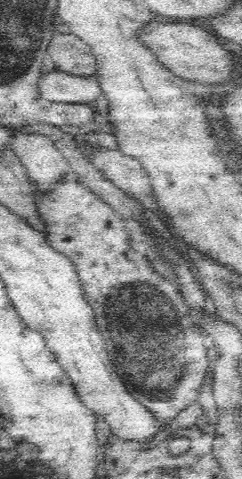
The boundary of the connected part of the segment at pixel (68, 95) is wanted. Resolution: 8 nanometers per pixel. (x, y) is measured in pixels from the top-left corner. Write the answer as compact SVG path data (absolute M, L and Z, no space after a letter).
M57 69L45 73L37 81L41 99L62 103L93 103L102 89L96 76L81 77Z

